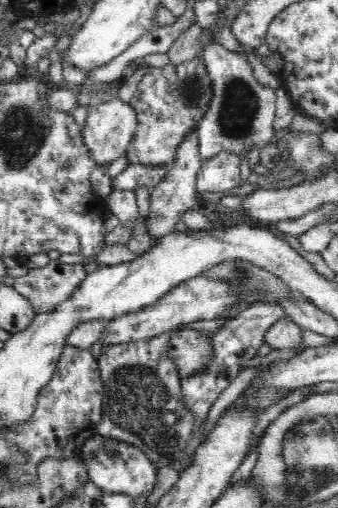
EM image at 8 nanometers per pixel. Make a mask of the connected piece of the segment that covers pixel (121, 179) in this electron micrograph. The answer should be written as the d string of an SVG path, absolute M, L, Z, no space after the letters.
M172 161L165 165L141 165L141 163L130 163L121 173L112 179L115 190L130 189L145 186L150 189L155 187L171 169Z

